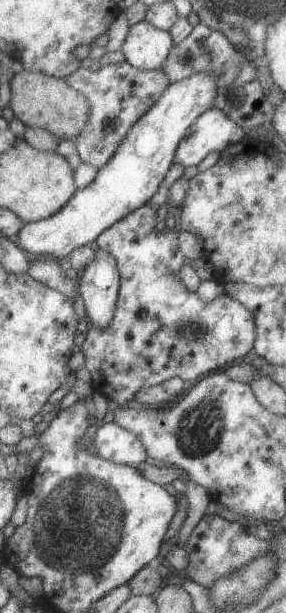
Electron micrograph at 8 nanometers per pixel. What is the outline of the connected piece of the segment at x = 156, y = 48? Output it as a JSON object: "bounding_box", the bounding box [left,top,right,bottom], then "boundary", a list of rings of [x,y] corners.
{"bounding_box":[122,19,173,71],"boundary":[[[144,19],[130,27],[122,52],[132,66],[149,71],[161,68],[173,44],[168,31],[160,30]]]}

